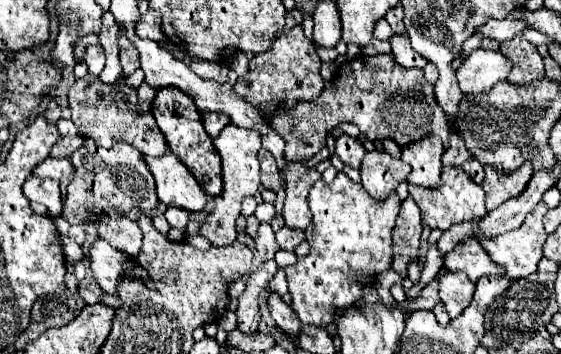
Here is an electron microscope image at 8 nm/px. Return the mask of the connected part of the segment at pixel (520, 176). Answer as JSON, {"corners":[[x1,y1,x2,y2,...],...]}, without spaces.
{"corners":[[524,164,520,170,516,170,516,174,510,174,508,178,500,178,500,174,486,168,486,178,482,184,486,192,486,212,492,212,510,198,518,198,526,190,532,172,534,172,532,164]]}

